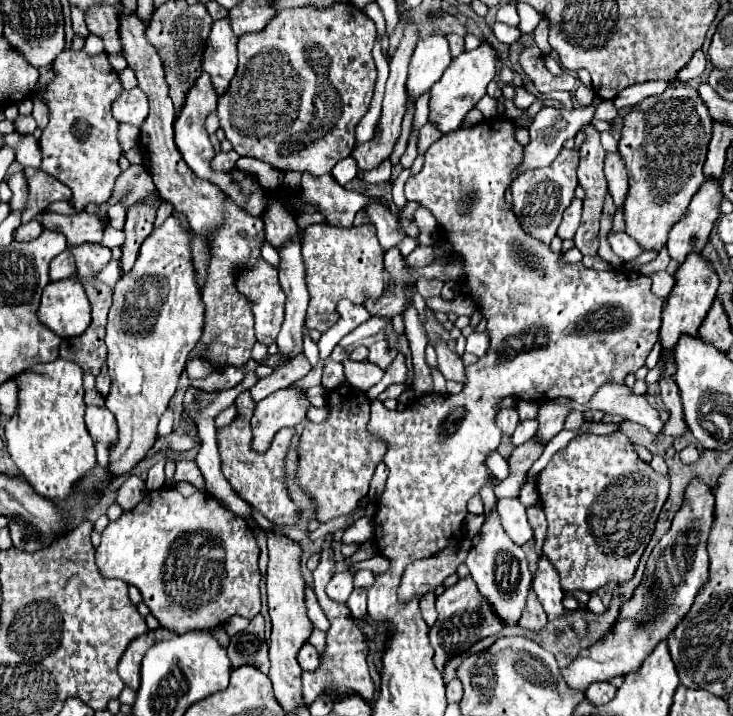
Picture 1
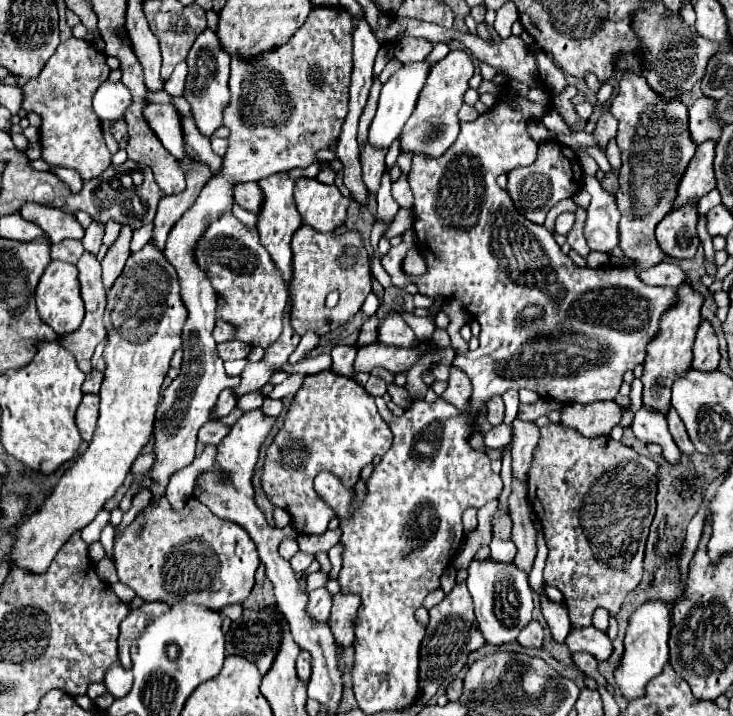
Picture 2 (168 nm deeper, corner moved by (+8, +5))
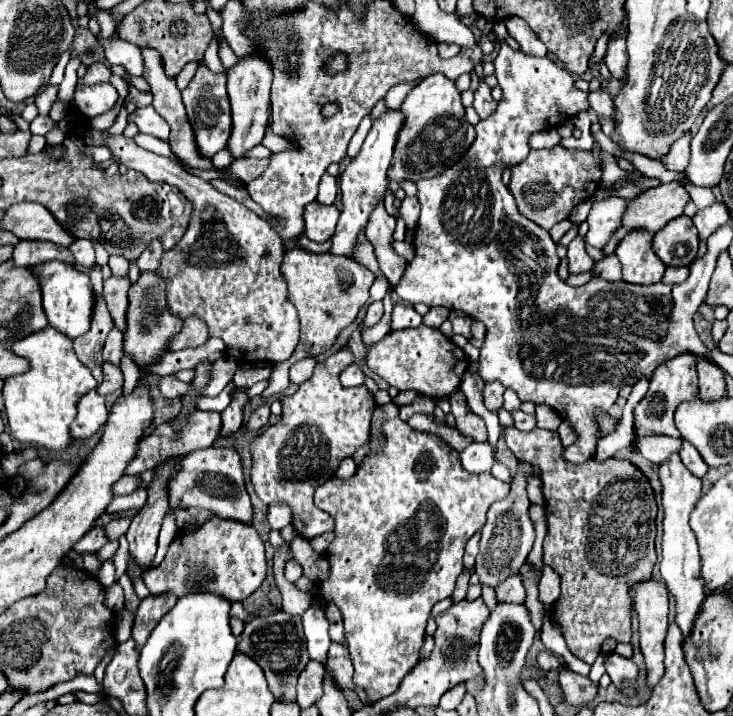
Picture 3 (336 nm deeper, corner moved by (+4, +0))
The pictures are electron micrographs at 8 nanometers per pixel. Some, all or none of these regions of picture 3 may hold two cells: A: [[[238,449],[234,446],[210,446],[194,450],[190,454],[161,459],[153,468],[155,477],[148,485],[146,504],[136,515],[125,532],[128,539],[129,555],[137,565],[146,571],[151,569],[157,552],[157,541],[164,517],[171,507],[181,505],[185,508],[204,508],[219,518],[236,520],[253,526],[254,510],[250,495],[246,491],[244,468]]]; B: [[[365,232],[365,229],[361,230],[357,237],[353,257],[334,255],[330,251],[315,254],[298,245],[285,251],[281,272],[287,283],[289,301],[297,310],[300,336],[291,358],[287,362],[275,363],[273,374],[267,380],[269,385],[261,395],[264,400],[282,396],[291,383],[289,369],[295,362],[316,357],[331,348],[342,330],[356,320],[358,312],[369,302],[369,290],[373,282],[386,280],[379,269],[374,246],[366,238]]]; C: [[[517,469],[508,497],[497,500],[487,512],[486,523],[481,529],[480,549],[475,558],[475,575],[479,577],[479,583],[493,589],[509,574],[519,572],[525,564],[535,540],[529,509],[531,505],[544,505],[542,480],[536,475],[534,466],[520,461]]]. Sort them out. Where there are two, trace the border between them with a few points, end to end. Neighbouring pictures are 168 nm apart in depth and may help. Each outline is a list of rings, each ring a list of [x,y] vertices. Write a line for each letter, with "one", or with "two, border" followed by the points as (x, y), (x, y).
A: two, border (178, 456), (177, 471), (167, 484), (168, 503), (171, 506)
B: two, border (353, 256), (374, 275), (375, 280)
C: two, border (537, 475), (532, 475), (525, 482), (525, 494), (531, 504)

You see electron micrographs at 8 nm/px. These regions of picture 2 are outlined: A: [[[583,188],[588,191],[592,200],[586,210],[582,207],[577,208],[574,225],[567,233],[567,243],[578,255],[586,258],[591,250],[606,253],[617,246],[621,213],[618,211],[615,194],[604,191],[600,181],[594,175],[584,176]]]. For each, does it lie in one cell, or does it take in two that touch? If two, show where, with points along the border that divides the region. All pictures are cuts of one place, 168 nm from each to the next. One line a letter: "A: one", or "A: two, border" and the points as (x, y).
A: two, border (586, 210), (582, 234), (590, 250)

